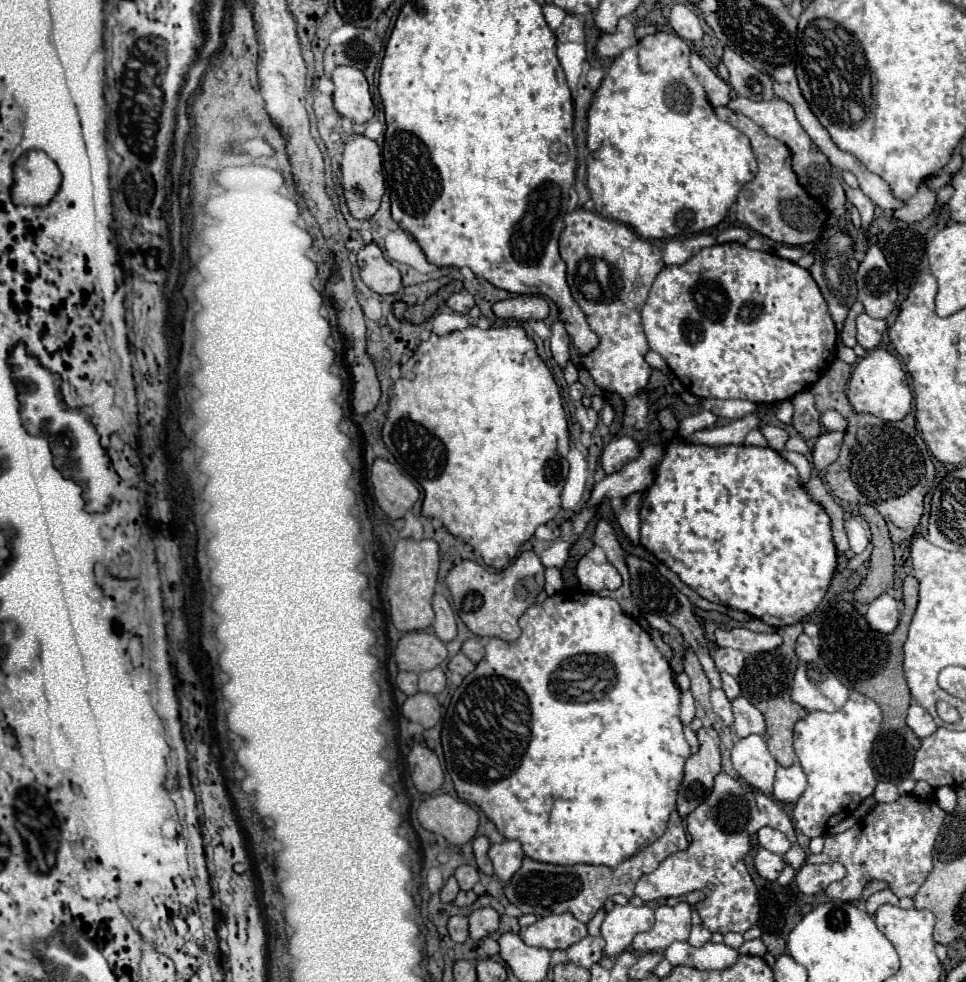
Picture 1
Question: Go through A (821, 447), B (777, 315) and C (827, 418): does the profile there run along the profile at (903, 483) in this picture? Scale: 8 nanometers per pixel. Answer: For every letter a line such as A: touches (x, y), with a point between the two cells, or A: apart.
A: touches (838, 454)
B: touches (822, 374)
C: touches (840, 415)

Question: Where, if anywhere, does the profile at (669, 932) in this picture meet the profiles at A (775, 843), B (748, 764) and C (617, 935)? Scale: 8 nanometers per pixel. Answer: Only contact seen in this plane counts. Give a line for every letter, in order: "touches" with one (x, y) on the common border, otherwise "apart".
A: apart
B: apart
C: touches (644, 931)

